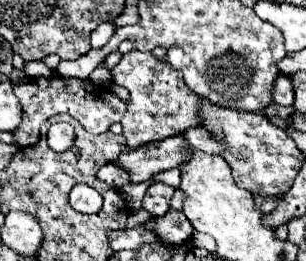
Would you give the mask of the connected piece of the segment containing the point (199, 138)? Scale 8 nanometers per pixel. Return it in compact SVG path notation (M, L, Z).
M203 127L187 129L187 131L183 133L183 137L189 141L189 145L191 145L193 149L199 149L199 151L217 153L217 155L221 155L221 153L225 153L225 151L227 151L227 145L213 141L213 139L209 137L209 133L207 133Z

